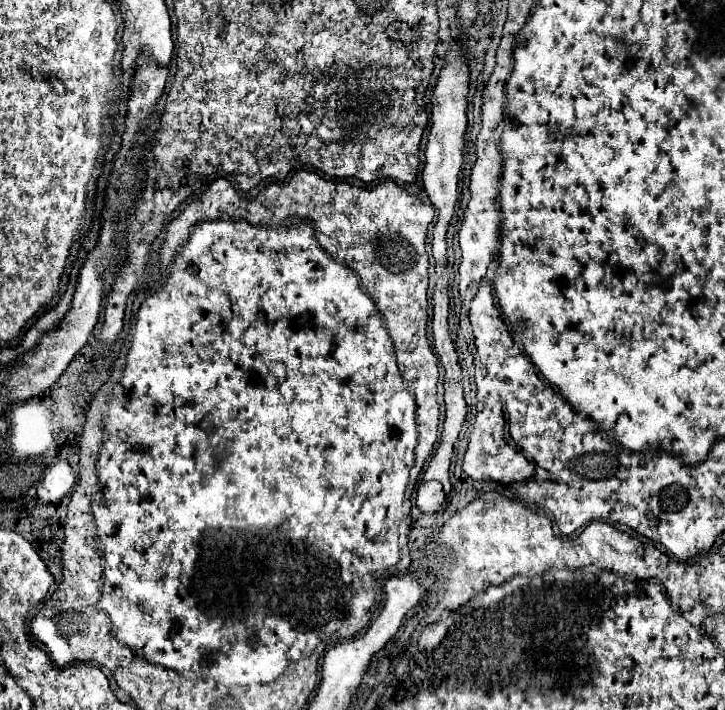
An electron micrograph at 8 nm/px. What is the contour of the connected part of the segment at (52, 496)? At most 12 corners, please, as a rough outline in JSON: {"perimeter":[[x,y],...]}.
{"perimeter":[[67,460],[49,466],[37,498],[55,504],[71,492],[75,472]]}

